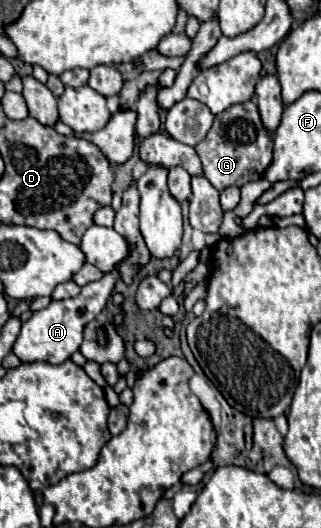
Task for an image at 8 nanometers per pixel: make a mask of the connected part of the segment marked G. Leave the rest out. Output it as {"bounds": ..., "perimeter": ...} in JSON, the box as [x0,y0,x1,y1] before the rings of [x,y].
{"bounds":[197,102,273,190],"perimeter":[[[245,102],[245,104],[235,104],[231,108],[227,108],[227,112],[221,112],[215,116],[215,122],[207,134],[207,138],[203,142],[197,144],[197,154],[203,162],[203,172],[205,178],[217,188],[223,190],[227,186],[243,186],[251,180],[255,180],[257,172],[255,172],[255,164],[249,162],[247,154],[243,152],[243,148],[253,146],[253,152],[257,154],[259,164],[263,164],[263,170],[271,164],[271,150],[273,150],[273,140],[269,136],[269,132],[263,128],[257,106],[253,102]]]}

